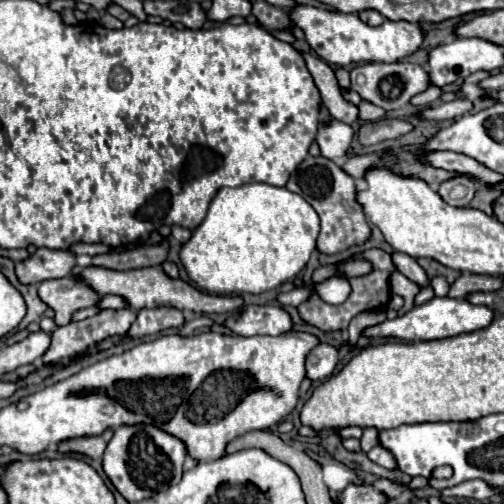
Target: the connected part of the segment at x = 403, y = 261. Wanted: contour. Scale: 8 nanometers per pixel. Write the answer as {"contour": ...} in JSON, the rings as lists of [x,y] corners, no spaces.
{"contour":[[[394,252],[394,254],[392,254],[392,260],[394,260],[396,268],[398,268],[408,280],[416,282],[420,288],[430,286],[430,280],[428,280],[424,268],[422,268],[414,258],[410,258],[408,254],[402,254],[402,252]]]}

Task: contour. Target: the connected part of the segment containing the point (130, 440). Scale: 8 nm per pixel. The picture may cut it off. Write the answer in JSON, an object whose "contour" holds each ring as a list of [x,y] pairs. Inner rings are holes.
{"contour":[[[126,424],[114,430],[114,436],[106,446],[102,466],[114,488],[128,502],[140,502],[156,492],[162,492],[164,488],[178,484],[182,478],[184,458],[186,444],[180,438],[164,432],[154,424]]]}

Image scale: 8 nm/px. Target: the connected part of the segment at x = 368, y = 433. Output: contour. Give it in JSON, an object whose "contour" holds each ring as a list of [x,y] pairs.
{"contour":[[[366,428],[360,442],[362,442],[362,450],[364,450],[364,452],[370,452],[374,446],[380,444],[380,440],[378,440],[378,430],[376,430],[376,428]]]}

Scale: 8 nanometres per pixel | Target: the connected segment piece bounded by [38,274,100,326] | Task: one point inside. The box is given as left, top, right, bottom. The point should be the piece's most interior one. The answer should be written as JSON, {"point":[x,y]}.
{"point":[66,295]}

